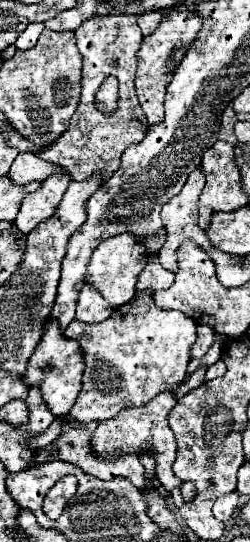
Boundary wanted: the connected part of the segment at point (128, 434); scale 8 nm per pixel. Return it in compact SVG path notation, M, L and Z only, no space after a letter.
M164 393L152 399L148 405L120 411L114 419L108 419L106 423L100 423L96 427L94 435L90 437L92 453L98 459L108 459L108 461L114 461L118 455L126 455L126 453L130 455L150 453L156 459L156 479L160 483L166 483L166 490L171 492L181 485L180 479L176 479L172 473L172 463L176 459L176 438L168 425L168 413L172 411L174 405L176 405L174 395Z

